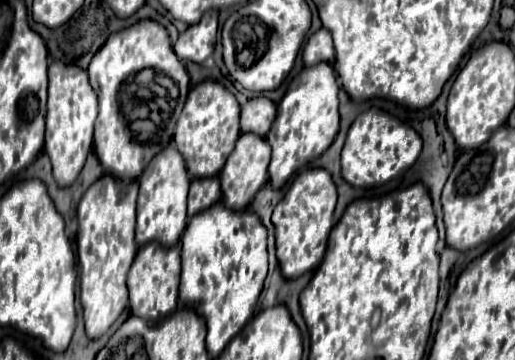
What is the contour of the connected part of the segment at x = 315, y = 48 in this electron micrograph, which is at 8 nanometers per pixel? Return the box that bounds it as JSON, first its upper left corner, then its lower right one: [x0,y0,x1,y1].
[302,29,334,67]

